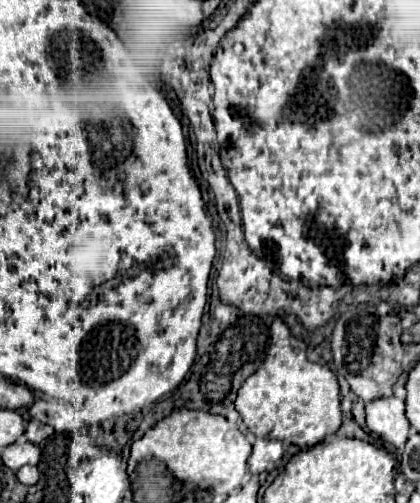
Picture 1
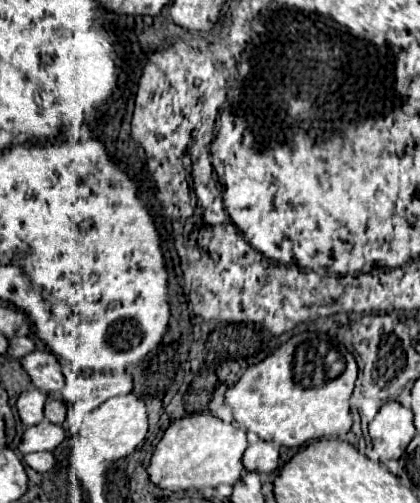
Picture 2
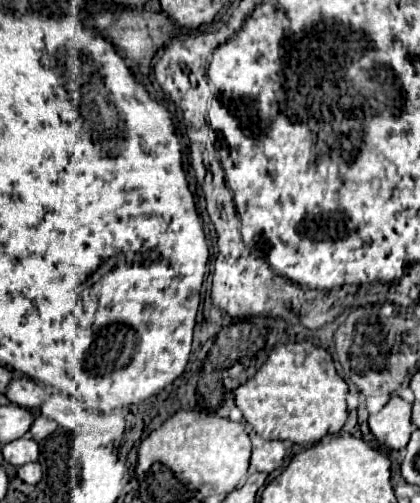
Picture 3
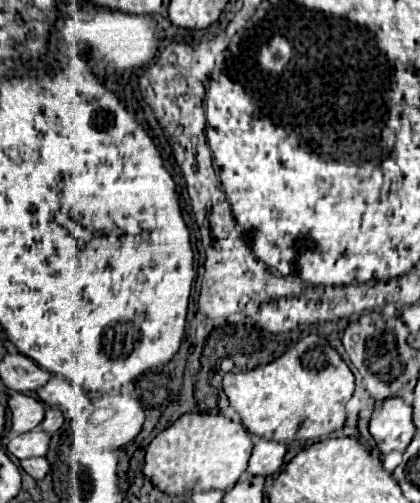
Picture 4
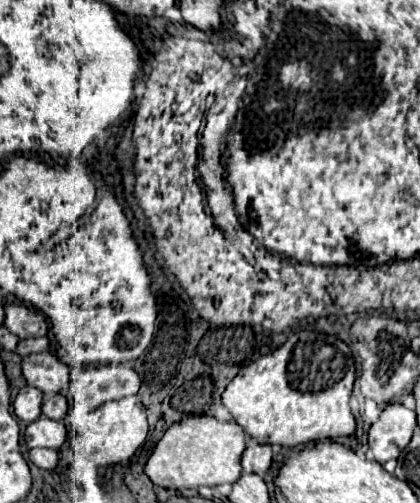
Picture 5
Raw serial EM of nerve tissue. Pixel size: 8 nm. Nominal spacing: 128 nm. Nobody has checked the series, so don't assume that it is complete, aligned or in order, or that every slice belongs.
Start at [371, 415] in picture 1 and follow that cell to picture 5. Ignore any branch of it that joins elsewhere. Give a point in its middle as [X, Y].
[391, 433]

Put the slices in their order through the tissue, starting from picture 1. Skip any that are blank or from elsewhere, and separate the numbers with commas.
1, 3, 4, 2, 5

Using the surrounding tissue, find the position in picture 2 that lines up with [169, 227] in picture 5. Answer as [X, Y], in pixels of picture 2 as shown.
[169, 227]

